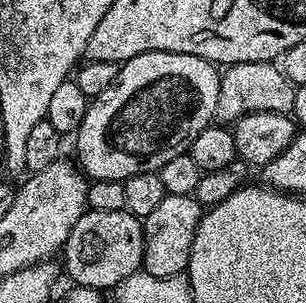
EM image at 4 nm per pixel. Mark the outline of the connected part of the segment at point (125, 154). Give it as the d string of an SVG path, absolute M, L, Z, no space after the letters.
M165 50L139 54L123 63L116 71L114 84L89 101L86 116L76 130L74 158L80 169L92 180L124 182L135 174L159 172L166 160L189 153L194 136L213 125L220 75L221 71L205 58Z

